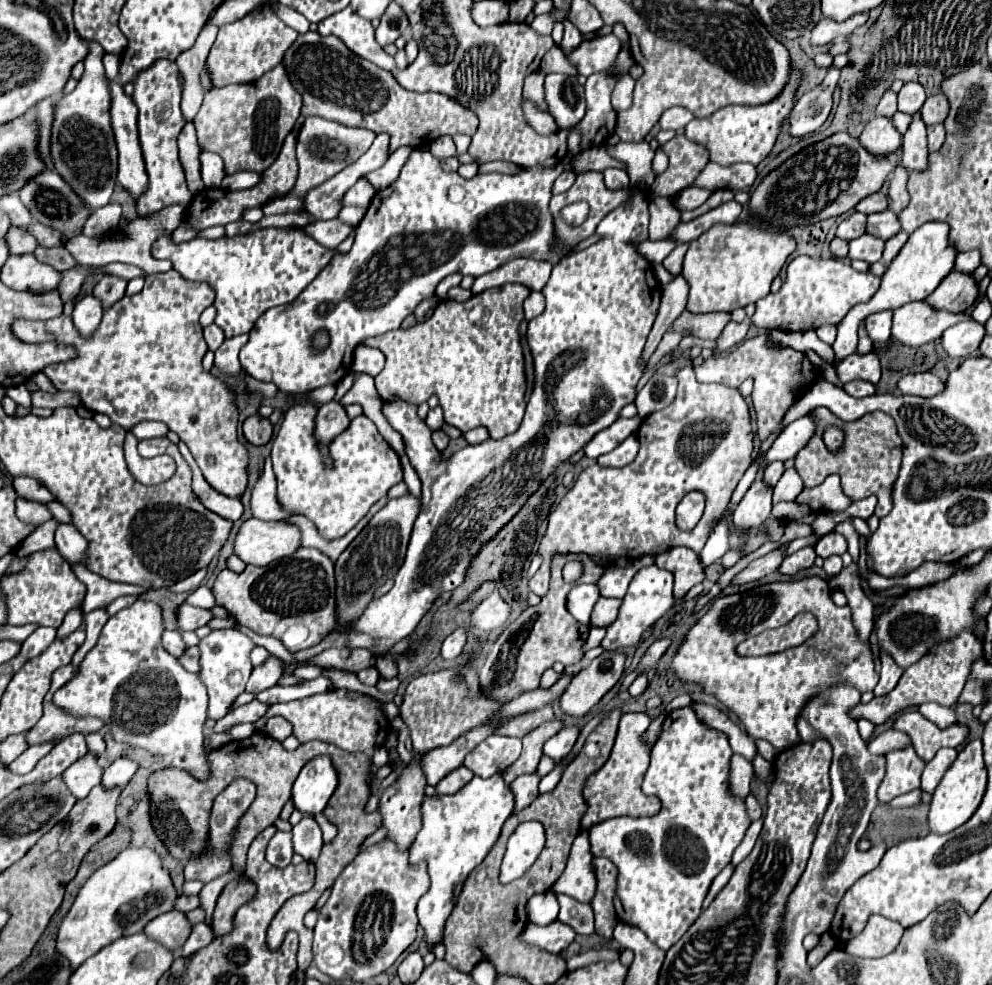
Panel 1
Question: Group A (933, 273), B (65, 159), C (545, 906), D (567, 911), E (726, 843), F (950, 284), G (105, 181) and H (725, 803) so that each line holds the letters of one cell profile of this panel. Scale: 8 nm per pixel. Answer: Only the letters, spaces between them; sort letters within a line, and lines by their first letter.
A
B G
C
D
E H
F

